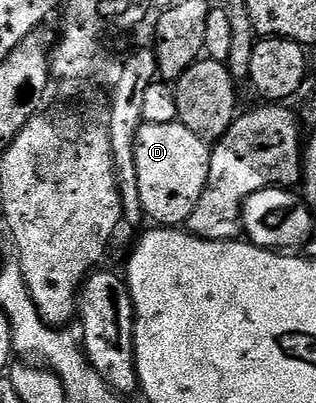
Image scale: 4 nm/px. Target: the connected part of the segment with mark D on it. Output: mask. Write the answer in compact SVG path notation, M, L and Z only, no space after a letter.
M180 121L171 123L141 124L135 135L135 175L139 175L139 199L143 203L145 217L157 227L181 227L185 220L195 211L199 204L199 195L203 195L203 187L207 187L207 175L211 171L210 142L205 141L195 131L191 131Z

